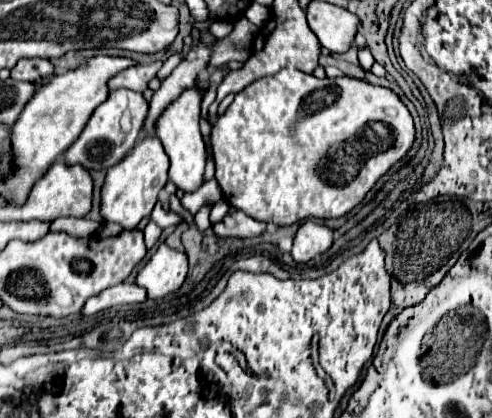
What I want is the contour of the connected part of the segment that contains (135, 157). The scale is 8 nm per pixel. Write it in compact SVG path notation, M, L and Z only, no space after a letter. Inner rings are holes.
M145 135L121 163L117 163L113 169L107 171L105 183L101 187L101 205L99 205L103 221L117 223L123 229L137 227L141 219L151 215L157 203L157 193L167 183L167 169L169 169L169 157L163 151L161 141L153 135Z

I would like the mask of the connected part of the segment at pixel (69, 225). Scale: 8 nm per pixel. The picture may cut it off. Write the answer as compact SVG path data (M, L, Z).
M57 219L51 223L51 231L67 231L73 237L91 237L99 229L97 221L91 219Z

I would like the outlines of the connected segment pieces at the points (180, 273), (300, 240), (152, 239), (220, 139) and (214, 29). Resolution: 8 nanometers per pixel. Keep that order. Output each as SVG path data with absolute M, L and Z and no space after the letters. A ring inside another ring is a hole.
M165 243L153 253L147 265L139 271L135 283L147 289L149 299L161 299L183 287L189 271L189 261L183 251L171 249Z
M305 221L293 239L291 255L297 263L307 263L313 257L325 253L331 245L333 245L333 229L313 221Z
M152 220L147 224L144 232L144 242L147 249L151 249L155 243L158 241L160 235L163 232L163 229L160 228L156 223Z
M289 67L265 75L239 91L211 129L215 177L221 183L225 201L257 221L281 227L303 219L347 215L365 199L375 183L409 153L413 143L413 117L391 89L347 75L317 79L311 73L301 73Z
M213 21L213 23L209 25L209 33L211 33L215 39L227 37L227 35L231 33L231 29L233 29L233 25L231 25L231 23L225 23L225 21Z

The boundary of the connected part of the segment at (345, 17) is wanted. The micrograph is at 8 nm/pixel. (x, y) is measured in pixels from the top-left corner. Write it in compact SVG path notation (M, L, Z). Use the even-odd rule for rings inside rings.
M311 1L307 7L307 21L311 31L317 35L323 47L333 53L349 51L359 27L361 19L333 3Z

